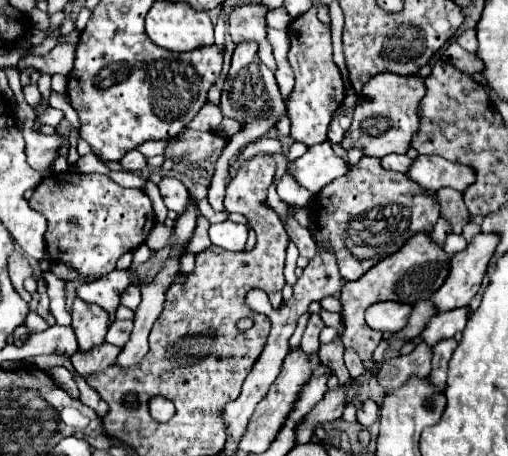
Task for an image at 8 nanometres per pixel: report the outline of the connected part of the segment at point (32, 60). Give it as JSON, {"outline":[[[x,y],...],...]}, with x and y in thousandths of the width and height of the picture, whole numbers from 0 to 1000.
{"outline":[[[108,99],[96,116],[89,121],[49,121],[45,129],[37,129],[33,151],[49,156],[49,151],[69,151],[77,160],[124,160],[136,164],[140,147],[144,147],[144,129],[148,129],[148,99]]]}

